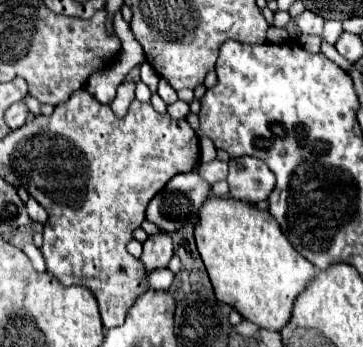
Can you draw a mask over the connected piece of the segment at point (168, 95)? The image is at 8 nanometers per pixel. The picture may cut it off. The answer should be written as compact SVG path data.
M161 78L161 80L159 80L159 90L157 90L157 94L165 100L165 104L171 104L171 102L175 102L175 100L177 100L175 90L169 86L169 82L167 82L165 78Z

